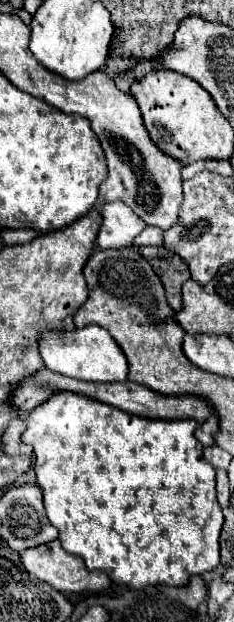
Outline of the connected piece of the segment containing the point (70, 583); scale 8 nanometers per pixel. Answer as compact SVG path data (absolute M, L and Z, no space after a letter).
M52 540L48 544L28 548L26 552L20 552L20 560L32 576L36 576L38 580L50 584L60 592L86 592L86 590L102 592L110 588L110 580L104 572L88 572L88 568L84 568L84 560L80 560L80 556L72 556L64 552L64 548L60 546L60 540Z

